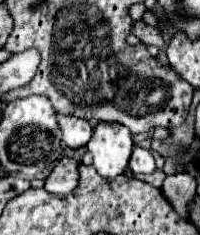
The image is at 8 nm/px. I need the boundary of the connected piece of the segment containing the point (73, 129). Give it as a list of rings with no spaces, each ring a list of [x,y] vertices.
[[[73,115],[59,117],[59,127],[63,129],[63,143],[71,149],[85,147],[89,143],[89,139],[93,137],[93,125],[85,119],[79,119]]]

